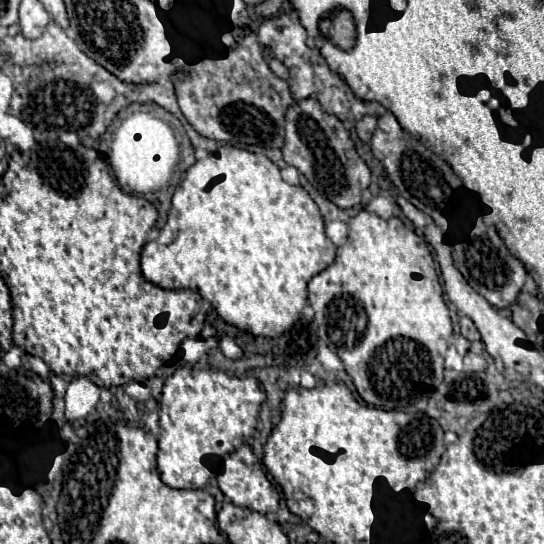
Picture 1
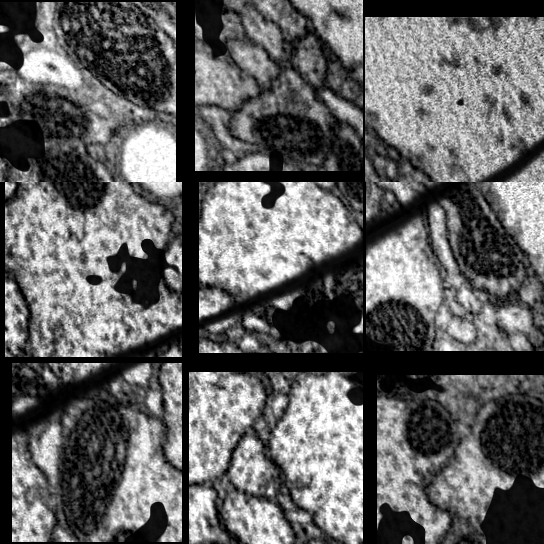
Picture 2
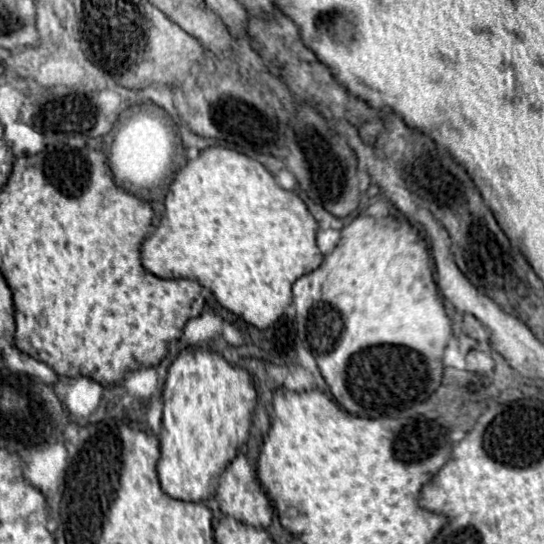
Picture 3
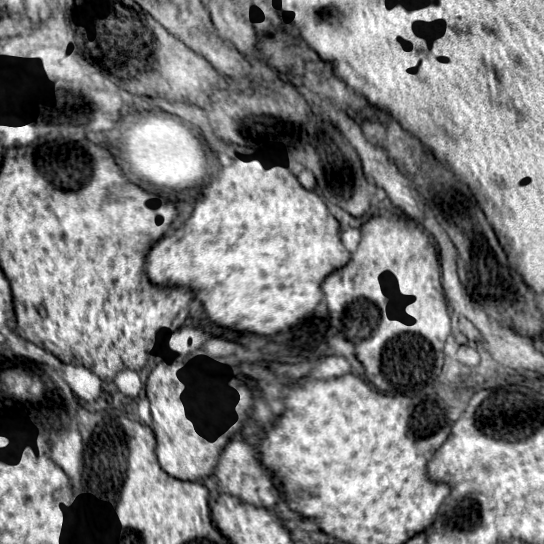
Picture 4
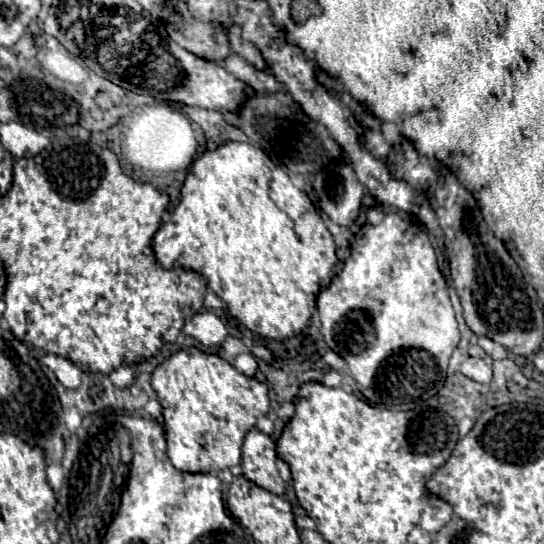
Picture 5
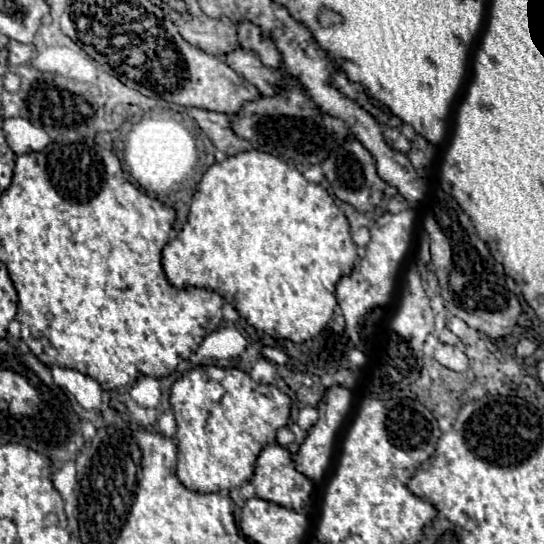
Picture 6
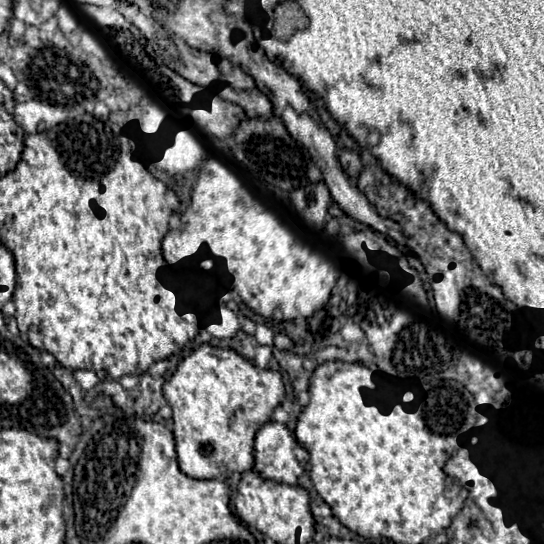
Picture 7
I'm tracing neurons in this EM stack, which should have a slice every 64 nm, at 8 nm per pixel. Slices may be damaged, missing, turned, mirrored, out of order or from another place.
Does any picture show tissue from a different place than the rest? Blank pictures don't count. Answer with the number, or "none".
none

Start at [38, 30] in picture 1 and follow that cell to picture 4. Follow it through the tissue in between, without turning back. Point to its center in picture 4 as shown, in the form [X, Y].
[39, 11]

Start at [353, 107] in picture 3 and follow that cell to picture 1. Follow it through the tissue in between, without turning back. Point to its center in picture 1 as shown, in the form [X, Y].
[310, 78]

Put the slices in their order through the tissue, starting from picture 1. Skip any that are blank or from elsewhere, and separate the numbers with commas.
1, 3, 4, 2, 6, 5, 7

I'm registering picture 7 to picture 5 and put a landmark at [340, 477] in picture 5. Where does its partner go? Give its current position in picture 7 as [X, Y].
[357, 457]

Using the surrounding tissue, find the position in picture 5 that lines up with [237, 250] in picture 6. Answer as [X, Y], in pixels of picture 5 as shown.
[222, 235]

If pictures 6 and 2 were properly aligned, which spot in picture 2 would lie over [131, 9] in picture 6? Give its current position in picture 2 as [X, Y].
[123, 17]

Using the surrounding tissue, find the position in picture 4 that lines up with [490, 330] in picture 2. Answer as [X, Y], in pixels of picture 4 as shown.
[493, 356]

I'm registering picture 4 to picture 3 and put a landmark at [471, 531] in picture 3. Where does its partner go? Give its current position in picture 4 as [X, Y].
[469, 499]

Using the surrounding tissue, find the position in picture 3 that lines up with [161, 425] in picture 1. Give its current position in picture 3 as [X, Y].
[163, 424]

